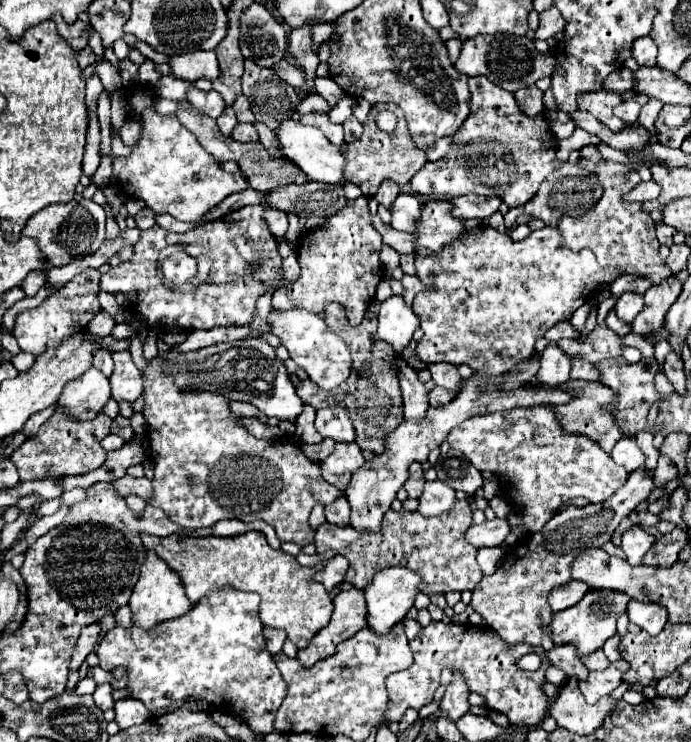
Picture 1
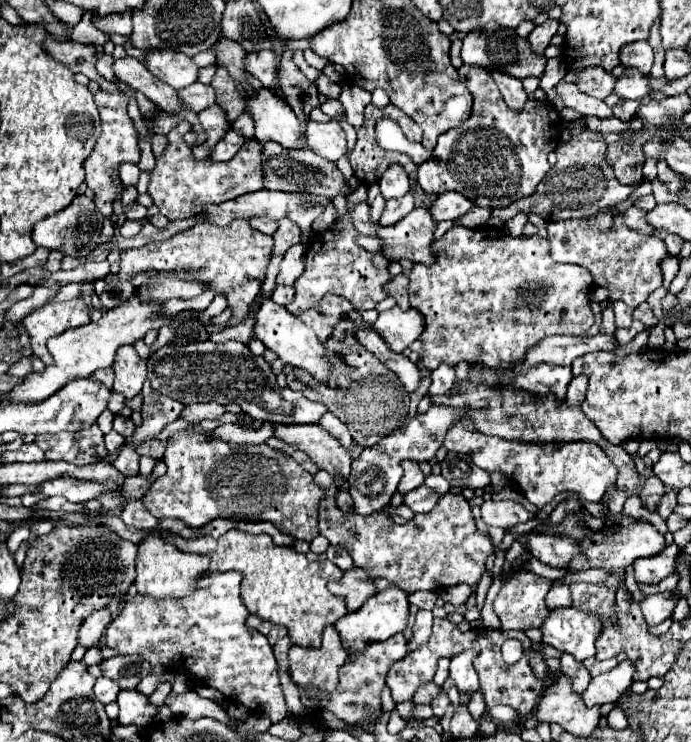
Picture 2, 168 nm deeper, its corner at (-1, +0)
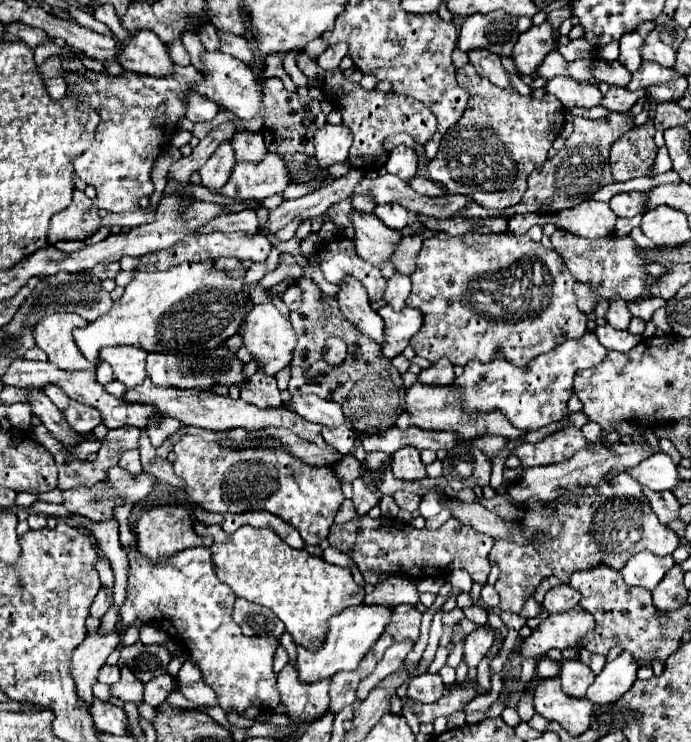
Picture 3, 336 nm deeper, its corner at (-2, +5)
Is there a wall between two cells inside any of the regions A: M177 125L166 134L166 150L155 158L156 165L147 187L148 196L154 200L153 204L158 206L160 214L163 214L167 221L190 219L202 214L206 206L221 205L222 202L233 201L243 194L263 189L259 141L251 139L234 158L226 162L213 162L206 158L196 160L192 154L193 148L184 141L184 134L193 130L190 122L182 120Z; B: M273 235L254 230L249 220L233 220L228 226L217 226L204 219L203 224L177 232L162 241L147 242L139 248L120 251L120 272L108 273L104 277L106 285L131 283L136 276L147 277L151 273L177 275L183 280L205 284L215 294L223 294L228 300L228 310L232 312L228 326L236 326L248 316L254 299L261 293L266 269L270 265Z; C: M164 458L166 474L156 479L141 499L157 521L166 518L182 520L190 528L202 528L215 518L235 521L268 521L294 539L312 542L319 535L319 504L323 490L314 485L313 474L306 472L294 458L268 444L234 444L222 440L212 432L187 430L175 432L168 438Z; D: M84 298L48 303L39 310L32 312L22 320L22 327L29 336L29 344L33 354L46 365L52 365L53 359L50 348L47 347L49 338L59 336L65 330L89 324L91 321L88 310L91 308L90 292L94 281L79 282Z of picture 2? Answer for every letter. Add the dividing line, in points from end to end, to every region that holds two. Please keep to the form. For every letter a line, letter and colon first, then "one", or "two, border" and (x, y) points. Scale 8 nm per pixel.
A: one
B: one
C: one
D: one

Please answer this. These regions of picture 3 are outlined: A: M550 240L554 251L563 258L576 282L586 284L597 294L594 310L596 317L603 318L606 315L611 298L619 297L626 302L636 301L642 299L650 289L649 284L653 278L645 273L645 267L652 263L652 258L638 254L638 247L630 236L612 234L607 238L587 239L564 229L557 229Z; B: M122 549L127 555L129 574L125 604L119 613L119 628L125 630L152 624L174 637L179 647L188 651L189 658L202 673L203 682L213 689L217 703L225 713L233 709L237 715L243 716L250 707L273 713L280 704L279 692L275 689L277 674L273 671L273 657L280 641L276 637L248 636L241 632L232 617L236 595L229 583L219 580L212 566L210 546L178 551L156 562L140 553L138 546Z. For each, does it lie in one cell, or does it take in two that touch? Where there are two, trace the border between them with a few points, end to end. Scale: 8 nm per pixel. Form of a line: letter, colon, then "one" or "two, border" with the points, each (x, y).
A: one
B: one

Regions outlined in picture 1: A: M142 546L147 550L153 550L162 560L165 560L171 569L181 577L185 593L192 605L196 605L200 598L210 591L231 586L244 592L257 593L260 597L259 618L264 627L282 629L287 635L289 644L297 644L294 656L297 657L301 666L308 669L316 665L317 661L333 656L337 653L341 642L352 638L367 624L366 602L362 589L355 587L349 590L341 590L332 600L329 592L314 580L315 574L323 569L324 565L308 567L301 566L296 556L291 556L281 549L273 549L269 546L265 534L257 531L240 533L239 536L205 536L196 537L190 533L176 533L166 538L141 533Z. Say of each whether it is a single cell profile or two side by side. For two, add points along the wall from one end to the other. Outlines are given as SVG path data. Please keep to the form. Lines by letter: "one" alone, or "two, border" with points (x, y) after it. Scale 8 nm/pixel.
A: two, border (332, 600), (333, 608), (329, 620), (305, 647), (297, 649)

